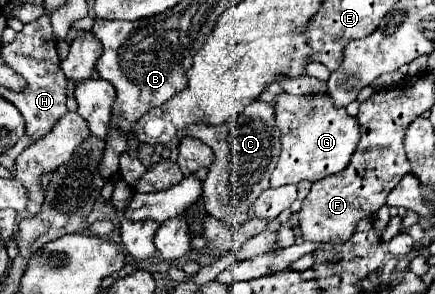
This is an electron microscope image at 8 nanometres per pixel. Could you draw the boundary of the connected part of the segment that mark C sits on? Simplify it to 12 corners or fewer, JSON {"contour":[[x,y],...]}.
{"contour":[[273,105],[189,127],[215,161],[205,211],[231,229],[253,215],[279,161]]}

